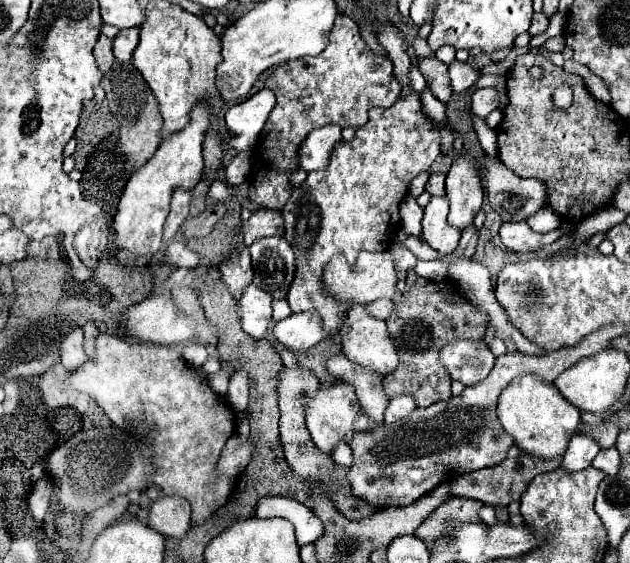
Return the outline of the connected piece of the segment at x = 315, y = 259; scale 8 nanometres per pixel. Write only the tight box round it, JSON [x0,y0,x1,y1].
[282,93,440,339]

